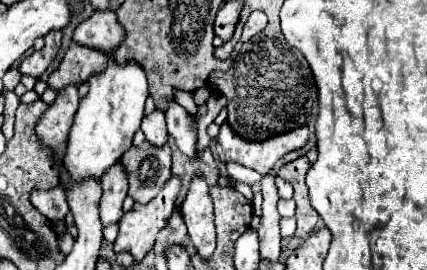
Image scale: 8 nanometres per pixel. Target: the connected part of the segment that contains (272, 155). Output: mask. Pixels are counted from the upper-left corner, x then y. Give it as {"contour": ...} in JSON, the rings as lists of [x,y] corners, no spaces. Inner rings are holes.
{"contour":[[[225,122],[217,136],[217,154],[223,162],[233,160],[247,168],[257,170],[259,174],[269,174],[279,158],[283,158],[291,150],[303,148],[307,140],[309,140],[309,130],[307,126],[301,126],[263,142],[247,142],[239,138]]]}

